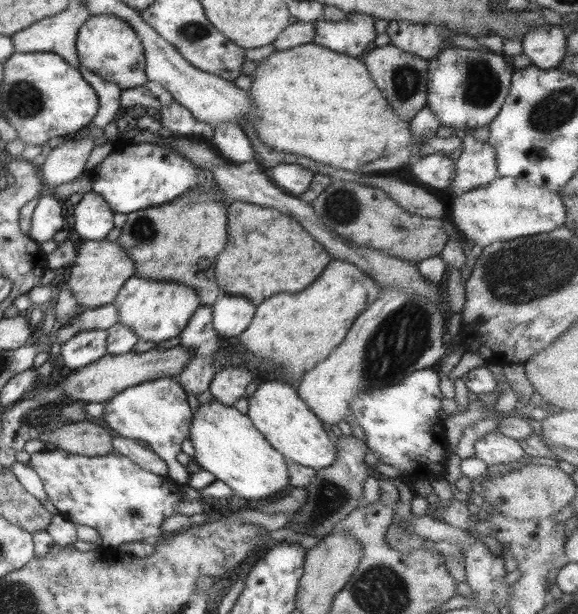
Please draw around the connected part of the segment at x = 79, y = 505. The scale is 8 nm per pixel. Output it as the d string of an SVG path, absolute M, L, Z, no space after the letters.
M62 449L33 453L27 464L43 480L46 496L54 504L61 516L73 524L82 524L94 528L101 537L101 546L120 548L128 542L150 542L161 537L161 524L176 513L176 503L184 499L182 485L176 484L167 476L160 476L140 468L131 458L110 452L106 456L82 456Z

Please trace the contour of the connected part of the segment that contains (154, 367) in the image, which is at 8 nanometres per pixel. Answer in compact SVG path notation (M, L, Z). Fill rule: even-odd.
M178 345L168 349L150 349L143 353L135 353L133 351L126 354L106 354L102 356L98 362L86 366L86 368L78 368L64 377L61 381L56 382L54 388L62 389L68 397L74 400L82 400L87 403L99 402L106 403L110 398L114 398L116 394L134 386L148 382L148 380L158 380L158 378L172 378L182 374L182 370L188 366L188 362L194 358L194 351L182 345Z

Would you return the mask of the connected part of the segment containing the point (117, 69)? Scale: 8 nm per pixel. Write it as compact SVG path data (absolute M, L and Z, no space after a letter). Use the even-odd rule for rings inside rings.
M89 16L79 28L76 49L79 62L106 82L116 84L122 90L137 88L147 82L144 73L144 50L136 32L128 22L118 16Z

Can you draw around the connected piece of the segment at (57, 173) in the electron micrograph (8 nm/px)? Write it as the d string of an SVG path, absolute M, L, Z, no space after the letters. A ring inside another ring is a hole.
M84 136L53 148L40 166L39 178L45 189L70 183L83 174L86 160L95 146L94 138Z

